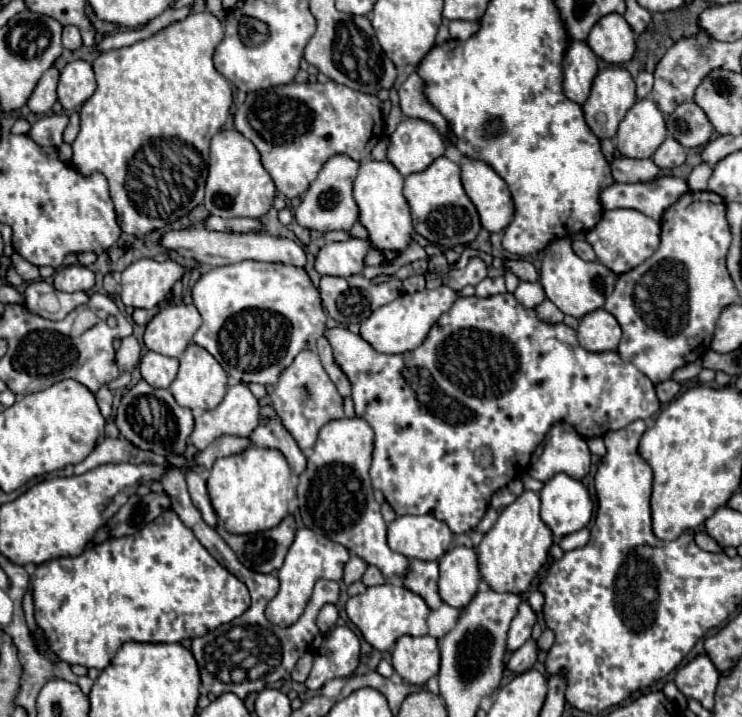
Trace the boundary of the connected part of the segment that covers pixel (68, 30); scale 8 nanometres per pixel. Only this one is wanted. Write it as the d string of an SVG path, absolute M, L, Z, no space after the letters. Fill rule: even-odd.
M65 26L63 28L63 46L67 50L71 50L71 52L75 52L75 50L79 50L83 46L81 32L75 26Z

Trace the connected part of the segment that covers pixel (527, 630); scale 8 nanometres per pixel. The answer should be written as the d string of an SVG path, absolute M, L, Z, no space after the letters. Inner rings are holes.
M527 602L519 604L517 616L511 620L509 634L507 634L507 652L515 652L531 638L531 628L535 624L535 612Z

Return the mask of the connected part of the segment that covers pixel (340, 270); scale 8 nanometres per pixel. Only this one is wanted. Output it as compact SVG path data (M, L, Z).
M351 238L347 242L329 242L325 244L315 260L319 274L329 276L353 276L361 274L365 268L365 256L371 250L369 240Z

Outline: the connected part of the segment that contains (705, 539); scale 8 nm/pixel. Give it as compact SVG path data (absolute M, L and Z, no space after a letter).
M697 532L695 534L695 542L697 542L699 548L703 548L707 552L721 552L721 546L711 536L707 536L705 532Z

